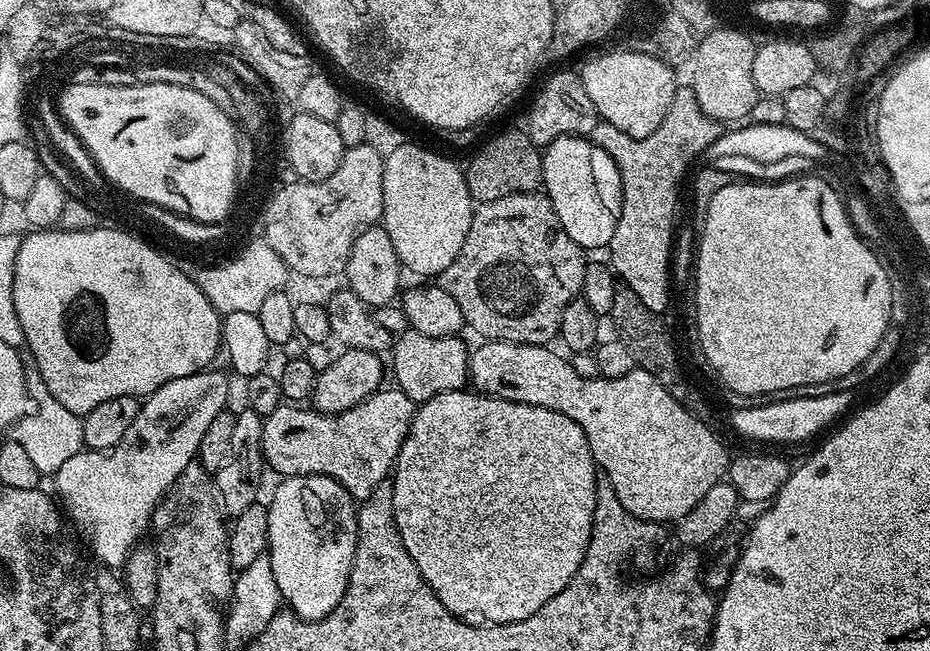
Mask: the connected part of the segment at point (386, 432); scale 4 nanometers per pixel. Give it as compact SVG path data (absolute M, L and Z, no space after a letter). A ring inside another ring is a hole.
M395 386L381 387L370 398L358 402L350 410L331 416L318 412L308 406L293 406L284 402L274 414L264 417L262 430L262 450L264 463L277 472L277 477L286 476L329 476L340 483L352 495L353 501L363 502L378 490L383 480L389 479L395 469L396 459L402 450L402 442L416 416L417 405L413 400Z

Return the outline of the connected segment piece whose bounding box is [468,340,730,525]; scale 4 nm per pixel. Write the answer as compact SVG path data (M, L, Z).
M484 340L477 348L471 349L468 357L471 387L485 396L497 396L530 406L546 406L578 422L586 434L586 442L597 469L610 478L610 486L614 486L618 502L622 502L622 506L641 521L661 525L667 525L670 522L668 520L679 522L702 502L710 486L725 479L730 452L724 449L723 442L708 429L709 425L705 421L680 405L646 369L638 366L630 374L622 374L622 378L609 380L583 376L574 370L571 362L563 360L550 349L543 344Z

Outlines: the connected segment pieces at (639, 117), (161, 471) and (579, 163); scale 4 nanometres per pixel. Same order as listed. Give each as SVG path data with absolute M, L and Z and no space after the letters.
M626 50L626 52L604 52L601 56L592 56L578 68L582 86L586 86L586 94L590 94L590 102L594 102L596 112L601 120L610 122L610 126L618 126L622 134L630 134L630 138L646 138L662 126L662 118L666 118L666 110L670 110L670 102L674 98L678 81L674 68L649 53Z
M212 371L195 372L192 376L174 378L158 386L158 390L150 393L141 403L138 418L130 422L130 430L126 430L122 442L118 442L115 448L107 452L82 450L54 473L57 492L55 495L67 519L76 523L77 530L84 535L84 540L92 547L93 554L104 563L101 565L116 570L128 559L132 549L137 547L139 540L136 539L143 532L149 531L152 512L160 499L180 477L182 470L186 470L186 466L197 459L199 443L205 437L210 422L229 407L228 380L222 373Z
M563 136L550 142L543 149L544 183L543 191L558 214L558 222L566 234L585 250L607 249L614 238L620 209L609 204L598 178L600 148L591 139L582 136Z

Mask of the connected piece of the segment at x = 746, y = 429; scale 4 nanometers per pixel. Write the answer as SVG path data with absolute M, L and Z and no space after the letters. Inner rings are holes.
M835 392L822 394L822 398L776 398L762 406L753 408L732 408L732 428L748 440L765 440L768 444L792 444L795 440L808 440L816 436L827 424L832 424L854 399L853 393Z

